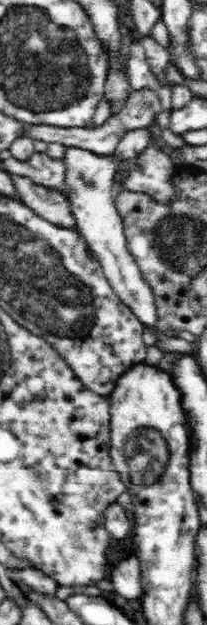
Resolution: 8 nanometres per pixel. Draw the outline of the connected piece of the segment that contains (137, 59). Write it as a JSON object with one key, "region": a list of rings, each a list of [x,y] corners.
{"region":[[[134,39],[130,43],[128,68],[126,69],[127,79],[129,79],[129,91],[127,95],[132,95],[135,91],[143,91],[148,89],[154,91],[159,98],[164,109],[171,109],[171,95],[173,88],[171,84],[163,84],[151,70],[147,61],[144,47],[139,39]]]}

